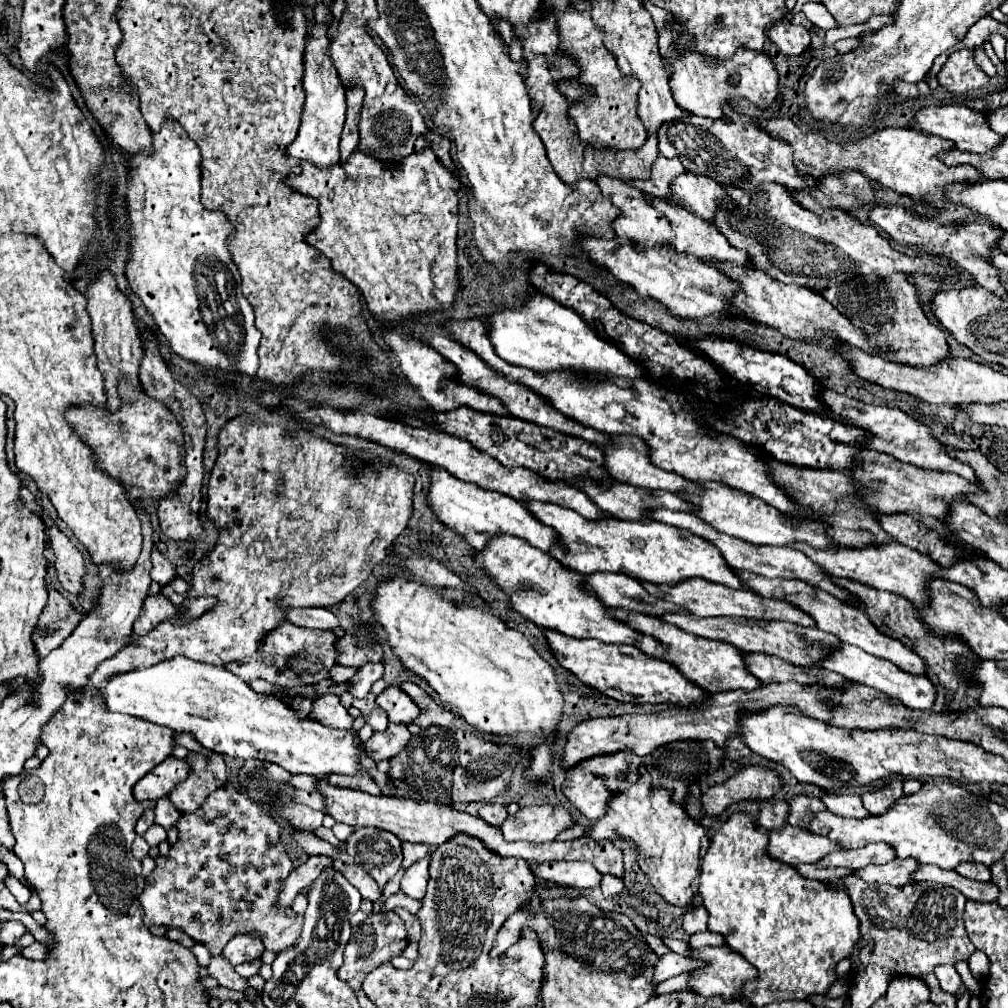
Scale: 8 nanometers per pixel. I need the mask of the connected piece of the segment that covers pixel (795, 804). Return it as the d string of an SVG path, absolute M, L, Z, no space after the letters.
M796 795L788 799L788 805L790 805L788 825L794 827L808 827L808 821L814 817L814 813L826 809L818 797L808 797L808 795Z

